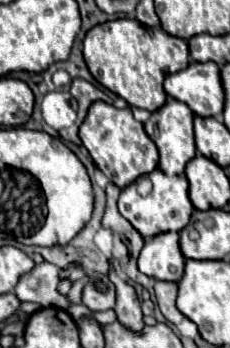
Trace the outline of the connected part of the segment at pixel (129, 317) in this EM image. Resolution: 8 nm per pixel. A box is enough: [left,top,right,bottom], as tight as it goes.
[109,261,143,331]

